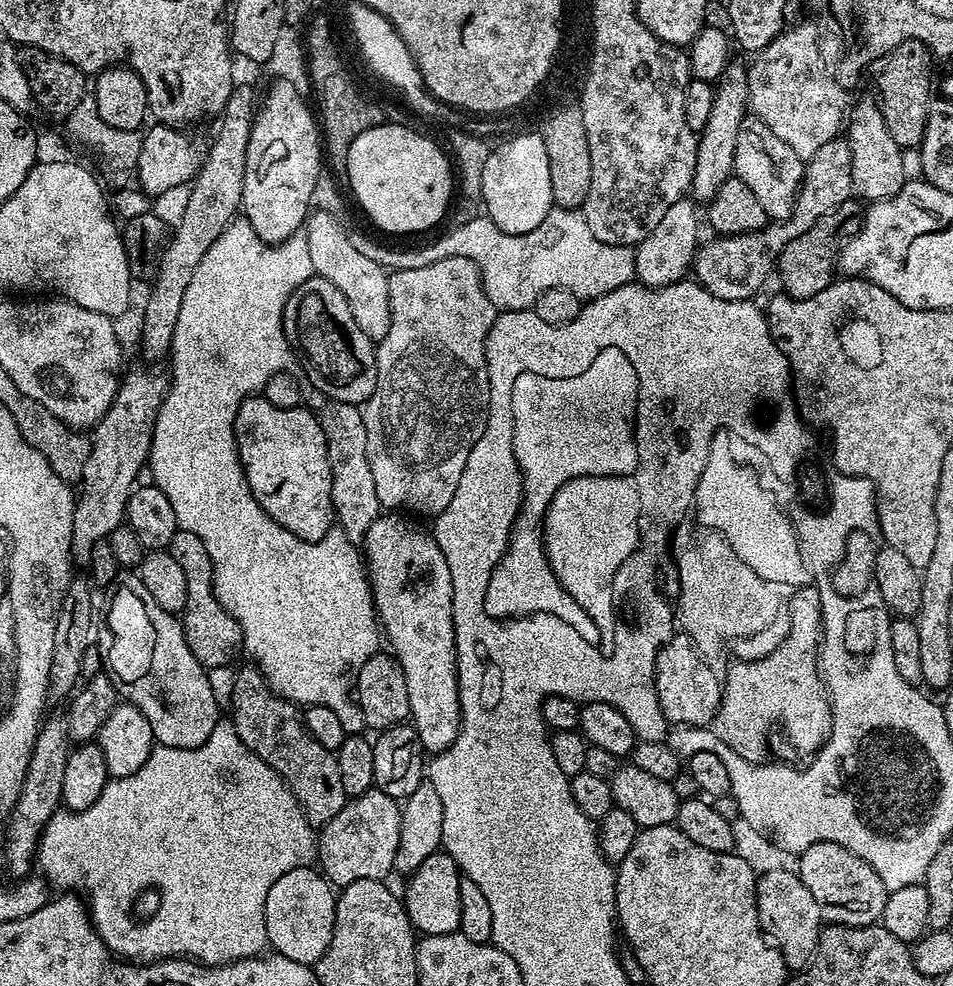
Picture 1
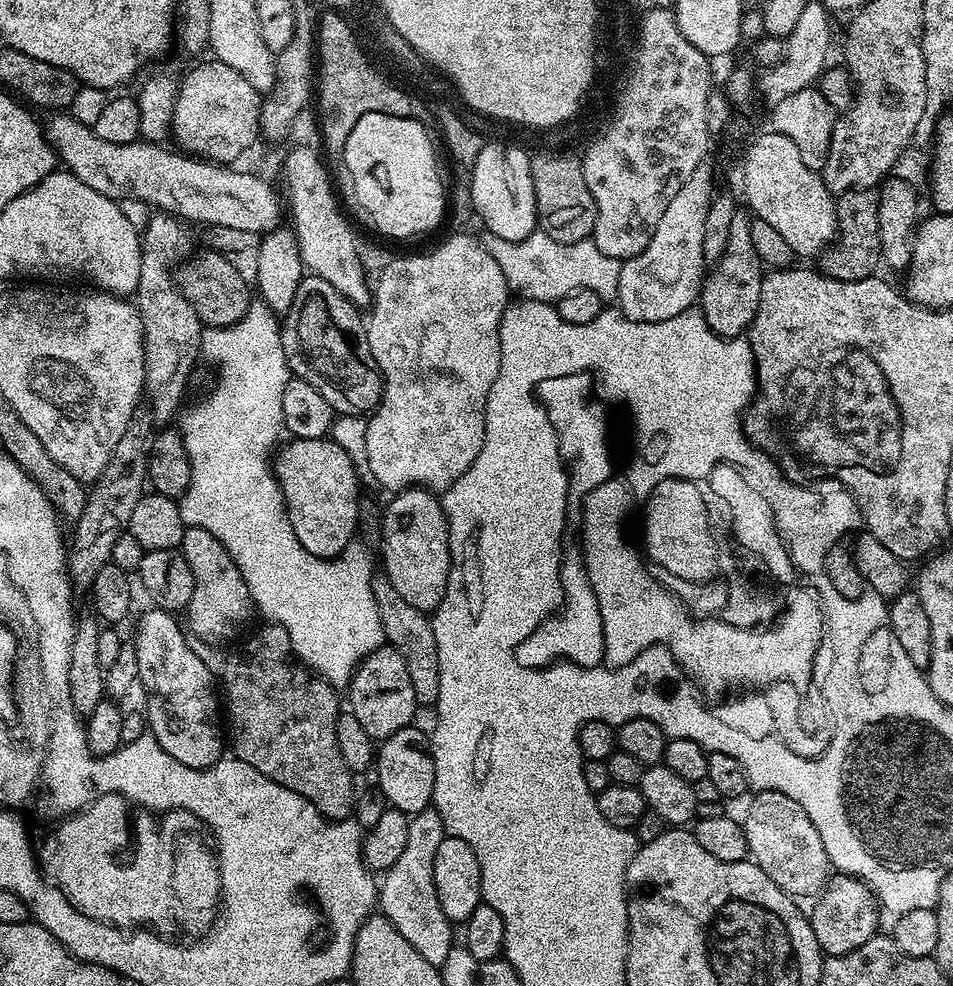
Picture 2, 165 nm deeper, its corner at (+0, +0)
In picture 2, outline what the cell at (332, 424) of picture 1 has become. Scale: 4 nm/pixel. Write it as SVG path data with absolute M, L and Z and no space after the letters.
M376 574L372 577L374 602L378 606L378 618L382 622L385 641L402 654L406 662L406 670L410 674L410 683L414 686L414 694L421 705L435 705L438 694L438 646L434 642L434 630L431 619L419 612L394 586L387 576Z

